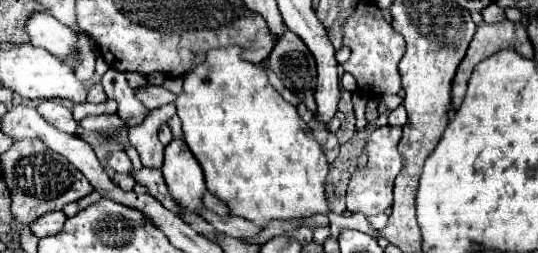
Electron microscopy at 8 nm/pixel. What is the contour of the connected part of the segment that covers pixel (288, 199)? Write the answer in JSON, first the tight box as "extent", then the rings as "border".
{"extent":[175,46,329,228],"border":[[[229,46],[207,52],[207,60],[183,80],[183,92],[175,104],[177,116],[183,122],[185,142],[203,168],[207,190],[219,200],[225,200],[231,216],[241,216],[263,228],[271,220],[303,220],[327,212],[325,182],[329,164],[323,148],[313,138],[311,128],[301,120],[297,108],[285,102],[269,84],[263,68],[245,62],[241,50]]]}

